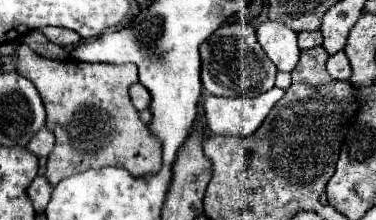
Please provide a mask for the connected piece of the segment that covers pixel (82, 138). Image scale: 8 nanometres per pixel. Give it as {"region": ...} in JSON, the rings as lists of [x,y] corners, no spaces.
{"region":[[[20,45],[16,71],[36,85],[46,107],[46,127],[52,127],[56,135],[54,151],[46,163],[46,179],[50,185],[58,185],[64,177],[84,169],[100,169],[106,165],[124,167],[136,177],[160,169],[160,141],[156,141],[140,121],[128,95],[128,87],[138,83],[138,69],[134,63],[110,65],[82,63],[74,59],[54,61],[38,57],[28,45]]]}

